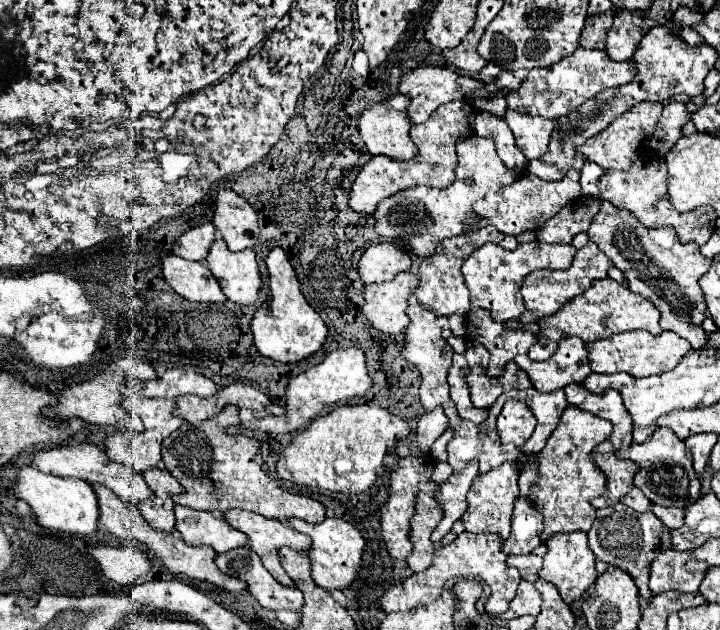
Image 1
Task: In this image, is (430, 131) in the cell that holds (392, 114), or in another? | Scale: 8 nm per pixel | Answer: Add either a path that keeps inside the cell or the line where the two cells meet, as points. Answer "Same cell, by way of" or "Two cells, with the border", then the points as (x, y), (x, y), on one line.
Two cells, with the border (397, 160), (409, 161), (413, 160), (414, 157), (418, 156), (417, 145), (413, 142), (413, 139), (410, 139), (411, 128), (414, 125)

